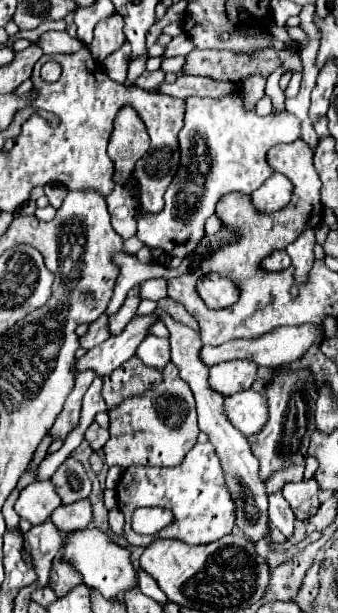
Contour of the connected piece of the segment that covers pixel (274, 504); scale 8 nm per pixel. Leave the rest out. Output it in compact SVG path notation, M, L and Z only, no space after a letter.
M280 490L274 494L268 494L268 518L270 518L270 524L274 524L286 538L292 536L296 518Z

